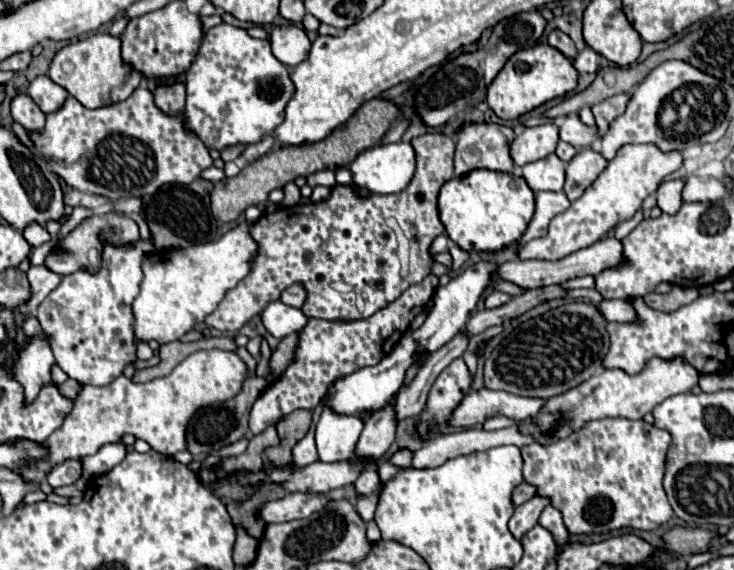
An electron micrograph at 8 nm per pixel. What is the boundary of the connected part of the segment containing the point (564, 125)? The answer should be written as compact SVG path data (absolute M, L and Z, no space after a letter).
M569 114L569 116L561 118L557 124L559 124L559 138L573 144L577 150L581 150L585 146L591 146L595 142L597 130L585 126L575 114Z

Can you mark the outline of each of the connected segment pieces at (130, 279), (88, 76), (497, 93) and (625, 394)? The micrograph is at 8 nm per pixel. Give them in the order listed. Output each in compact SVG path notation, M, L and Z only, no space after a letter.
M139 238L133 244L111 244L103 240L101 268L89 272L79 268L65 276L61 284L39 304L37 320L45 332L53 356L61 370L81 382L103 386L113 382L137 360L137 340L133 330L131 304L143 280L143 260L155 252L153 242Z
M99 32L75 44L61 48L49 68L49 78L63 86L73 98L77 98L85 108L103 108L121 100L127 100L141 82L141 74L133 72L121 60L121 40L111 34Z
M537 44L527 50L515 52L501 72L495 76L487 90L487 104L501 120L517 120L519 116L535 110L537 106L573 92L577 86L577 70L571 60L549 44Z
M651 360L647 368L637 376L629 376L619 368L603 370L591 376L589 380L581 382L577 388L547 398L537 416L521 420L517 424L523 434L529 434L535 442L549 446L569 438L575 430L583 430L585 424L591 420L603 420L603 418L641 420L645 414L653 412L653 408L663 400L675 394L689 392L693 386L697 386L697 380L699 372L695 368L689 368L689 364L681 360Z

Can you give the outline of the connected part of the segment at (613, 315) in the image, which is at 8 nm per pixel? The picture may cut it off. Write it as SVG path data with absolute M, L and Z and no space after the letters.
M601 300L597 304L597 308L607 322L635 320L635 312L633 312L633 306L629 304L629 300Z

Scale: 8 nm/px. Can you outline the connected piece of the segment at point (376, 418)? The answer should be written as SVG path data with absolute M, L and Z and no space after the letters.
M387 406L373 412L365 422L365 428L361 432L353 456L361 456L367 460L381 460L395 440L395 430L397 430L395 406Z

